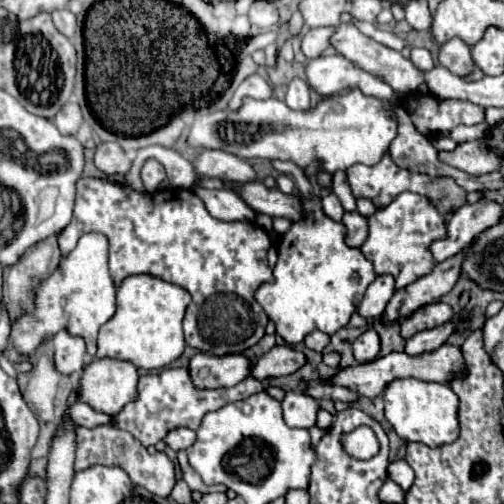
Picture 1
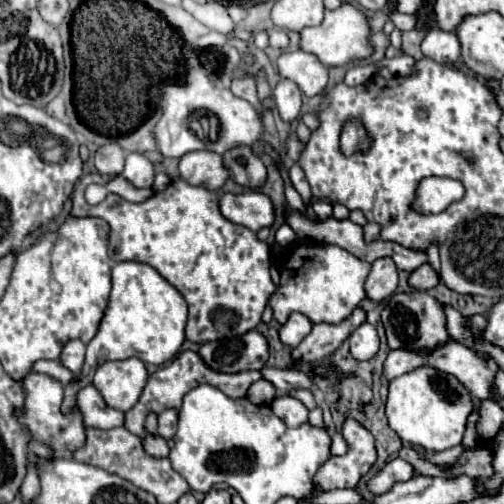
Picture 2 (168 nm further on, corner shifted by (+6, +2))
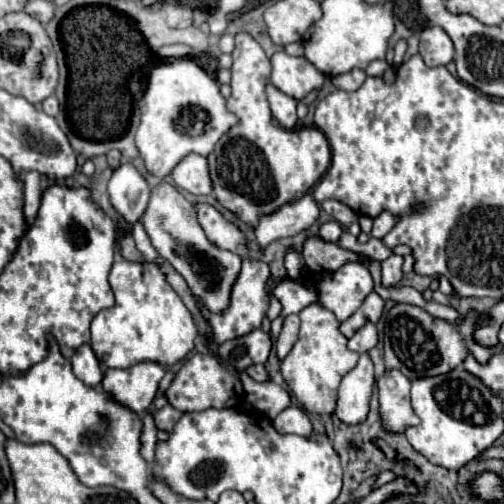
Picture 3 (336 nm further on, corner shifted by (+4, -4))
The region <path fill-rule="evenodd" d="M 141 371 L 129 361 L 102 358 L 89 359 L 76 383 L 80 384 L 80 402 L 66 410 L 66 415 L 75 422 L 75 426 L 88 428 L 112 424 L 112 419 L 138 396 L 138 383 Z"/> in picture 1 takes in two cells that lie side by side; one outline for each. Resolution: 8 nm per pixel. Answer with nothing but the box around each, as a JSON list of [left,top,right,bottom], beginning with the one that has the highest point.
[[76,358,141,416],[66,402,114,428]]

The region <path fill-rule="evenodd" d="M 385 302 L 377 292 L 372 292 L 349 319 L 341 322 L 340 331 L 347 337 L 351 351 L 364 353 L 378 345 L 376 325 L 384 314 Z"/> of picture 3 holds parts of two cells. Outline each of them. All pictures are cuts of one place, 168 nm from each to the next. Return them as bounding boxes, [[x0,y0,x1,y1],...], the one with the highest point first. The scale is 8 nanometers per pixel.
[[340,292,385,340],[349,320,378,354]]

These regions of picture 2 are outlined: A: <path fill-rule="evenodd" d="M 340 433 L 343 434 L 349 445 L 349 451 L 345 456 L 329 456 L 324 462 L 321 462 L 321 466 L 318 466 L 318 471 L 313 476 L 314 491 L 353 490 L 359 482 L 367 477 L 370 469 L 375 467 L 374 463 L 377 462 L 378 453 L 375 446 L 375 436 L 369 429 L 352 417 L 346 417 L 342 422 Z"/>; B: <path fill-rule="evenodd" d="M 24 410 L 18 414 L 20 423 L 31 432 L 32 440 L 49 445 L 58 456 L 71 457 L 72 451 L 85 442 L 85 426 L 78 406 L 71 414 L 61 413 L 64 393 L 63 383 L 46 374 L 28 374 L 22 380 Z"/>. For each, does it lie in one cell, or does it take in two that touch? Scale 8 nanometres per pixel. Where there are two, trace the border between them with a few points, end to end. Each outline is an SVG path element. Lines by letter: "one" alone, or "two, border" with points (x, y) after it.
A: one
B: one

